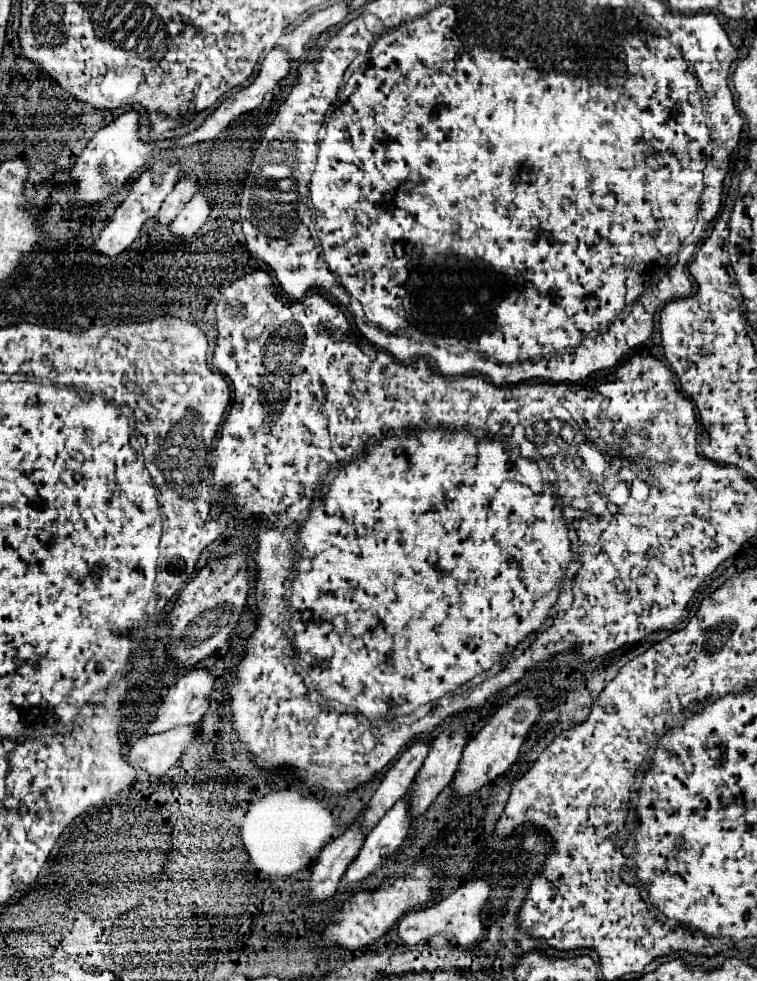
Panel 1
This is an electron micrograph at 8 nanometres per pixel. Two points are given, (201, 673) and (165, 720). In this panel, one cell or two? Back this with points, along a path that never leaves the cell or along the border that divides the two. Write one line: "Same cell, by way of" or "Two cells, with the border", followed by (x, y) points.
Same cell, by way of (188, 694)

